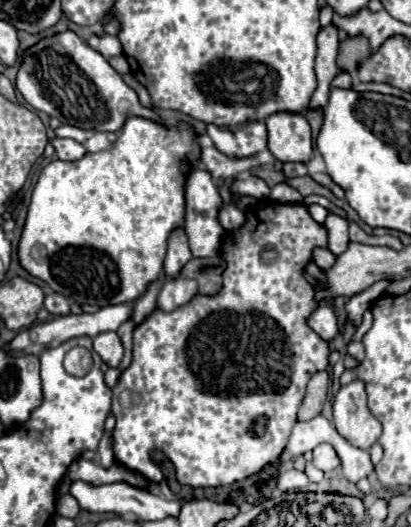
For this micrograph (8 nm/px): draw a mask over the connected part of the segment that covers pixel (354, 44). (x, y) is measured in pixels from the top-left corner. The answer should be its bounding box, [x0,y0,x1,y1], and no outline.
[337,36,371,72]

